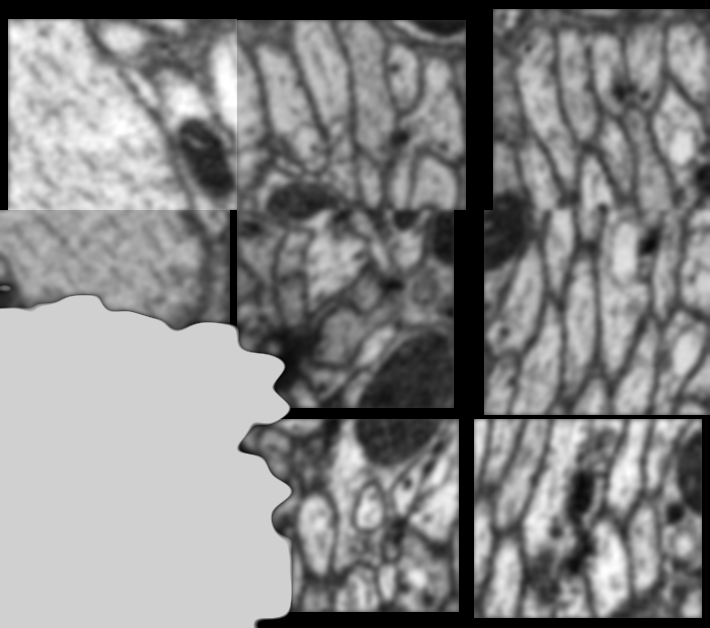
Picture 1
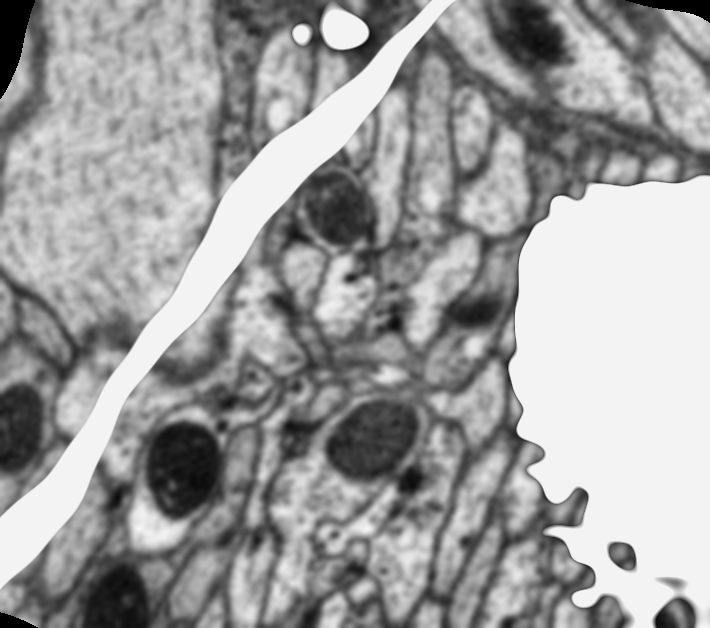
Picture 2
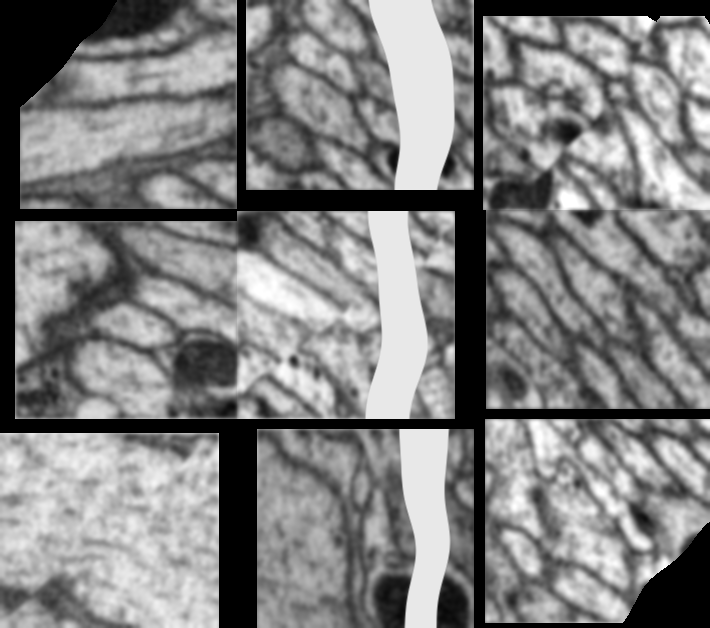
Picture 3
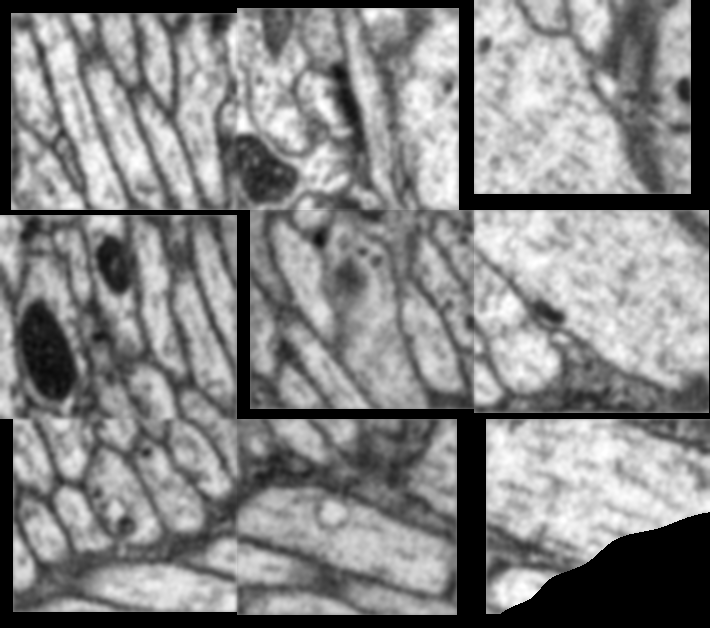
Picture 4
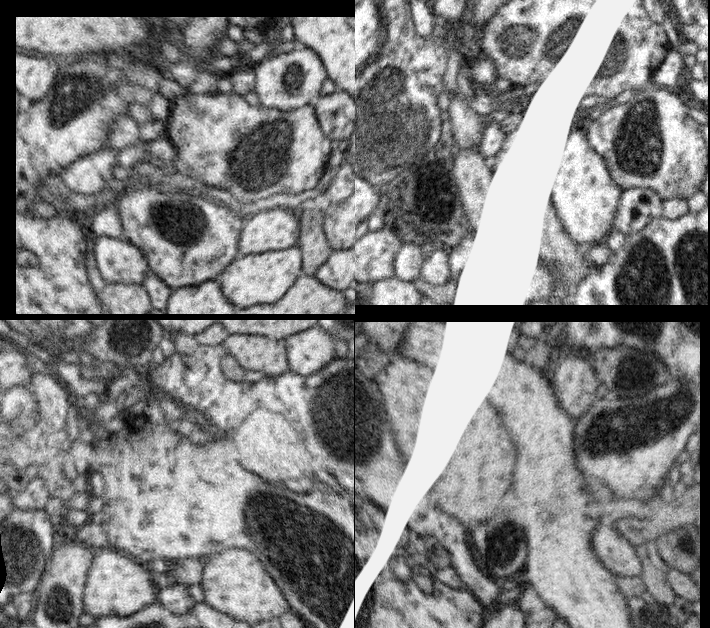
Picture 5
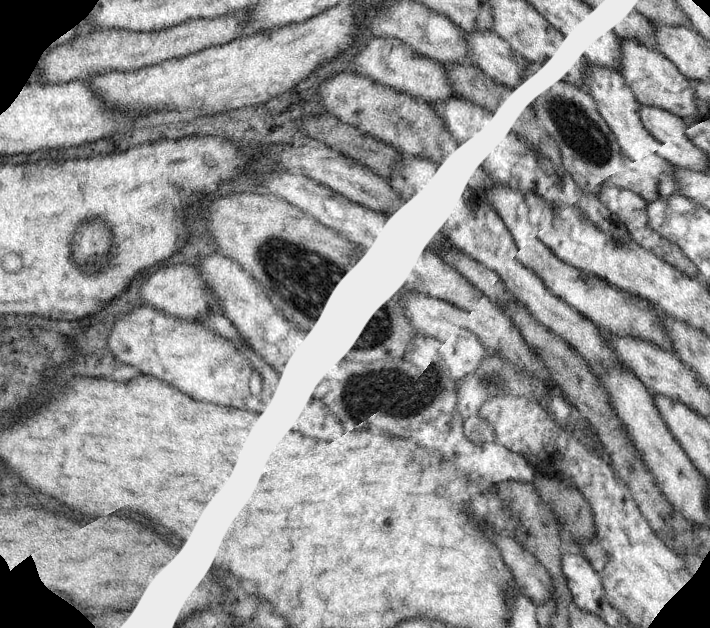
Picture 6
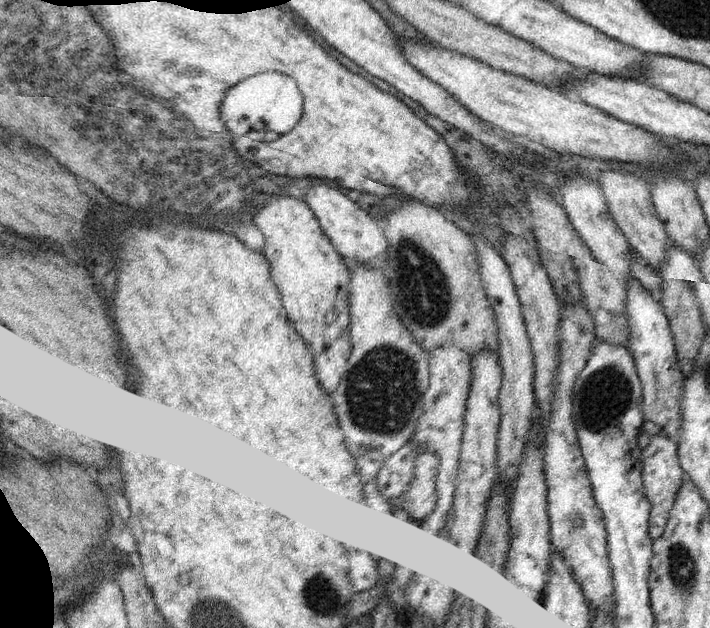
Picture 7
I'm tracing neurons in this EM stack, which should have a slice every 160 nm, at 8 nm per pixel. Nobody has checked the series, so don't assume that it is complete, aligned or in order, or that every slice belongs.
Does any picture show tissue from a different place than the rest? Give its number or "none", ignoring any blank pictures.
5

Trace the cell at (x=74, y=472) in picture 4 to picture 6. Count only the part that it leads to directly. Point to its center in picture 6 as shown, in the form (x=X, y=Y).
(x=521, y=26)

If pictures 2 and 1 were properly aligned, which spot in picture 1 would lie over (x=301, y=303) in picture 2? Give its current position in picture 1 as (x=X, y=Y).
(x=295, y=302)

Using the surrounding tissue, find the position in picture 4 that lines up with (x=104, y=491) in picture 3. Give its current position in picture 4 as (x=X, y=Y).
(x=587, y=268)

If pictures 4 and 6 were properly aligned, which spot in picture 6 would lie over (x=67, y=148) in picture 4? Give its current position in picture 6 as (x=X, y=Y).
(x=677, y=270)

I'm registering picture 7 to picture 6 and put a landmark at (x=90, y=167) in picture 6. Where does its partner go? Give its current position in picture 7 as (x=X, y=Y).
(x=312, y=56)

